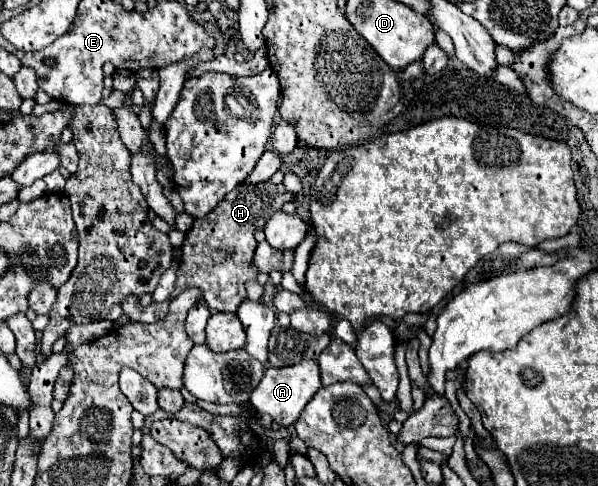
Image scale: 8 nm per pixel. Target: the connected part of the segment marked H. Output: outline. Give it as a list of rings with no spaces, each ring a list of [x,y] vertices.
[[[244,184],[228,192],[220,206],[212,214],[194,220],[186,240],[182,244],[182,262],[178,268],[178,280],[172,292],[172,298],[180,292],[196,286],[202,290],[204,302],[212,312],[230,312],[236,314],[238,306],[246,300],[246,282],[254,280],[258,270],[252,266],[252,254],[256,250],[254,232],[262,230],[268,218],[278,212],[286,202],[294,202],[296,194],[288,192],[284,184]]]

